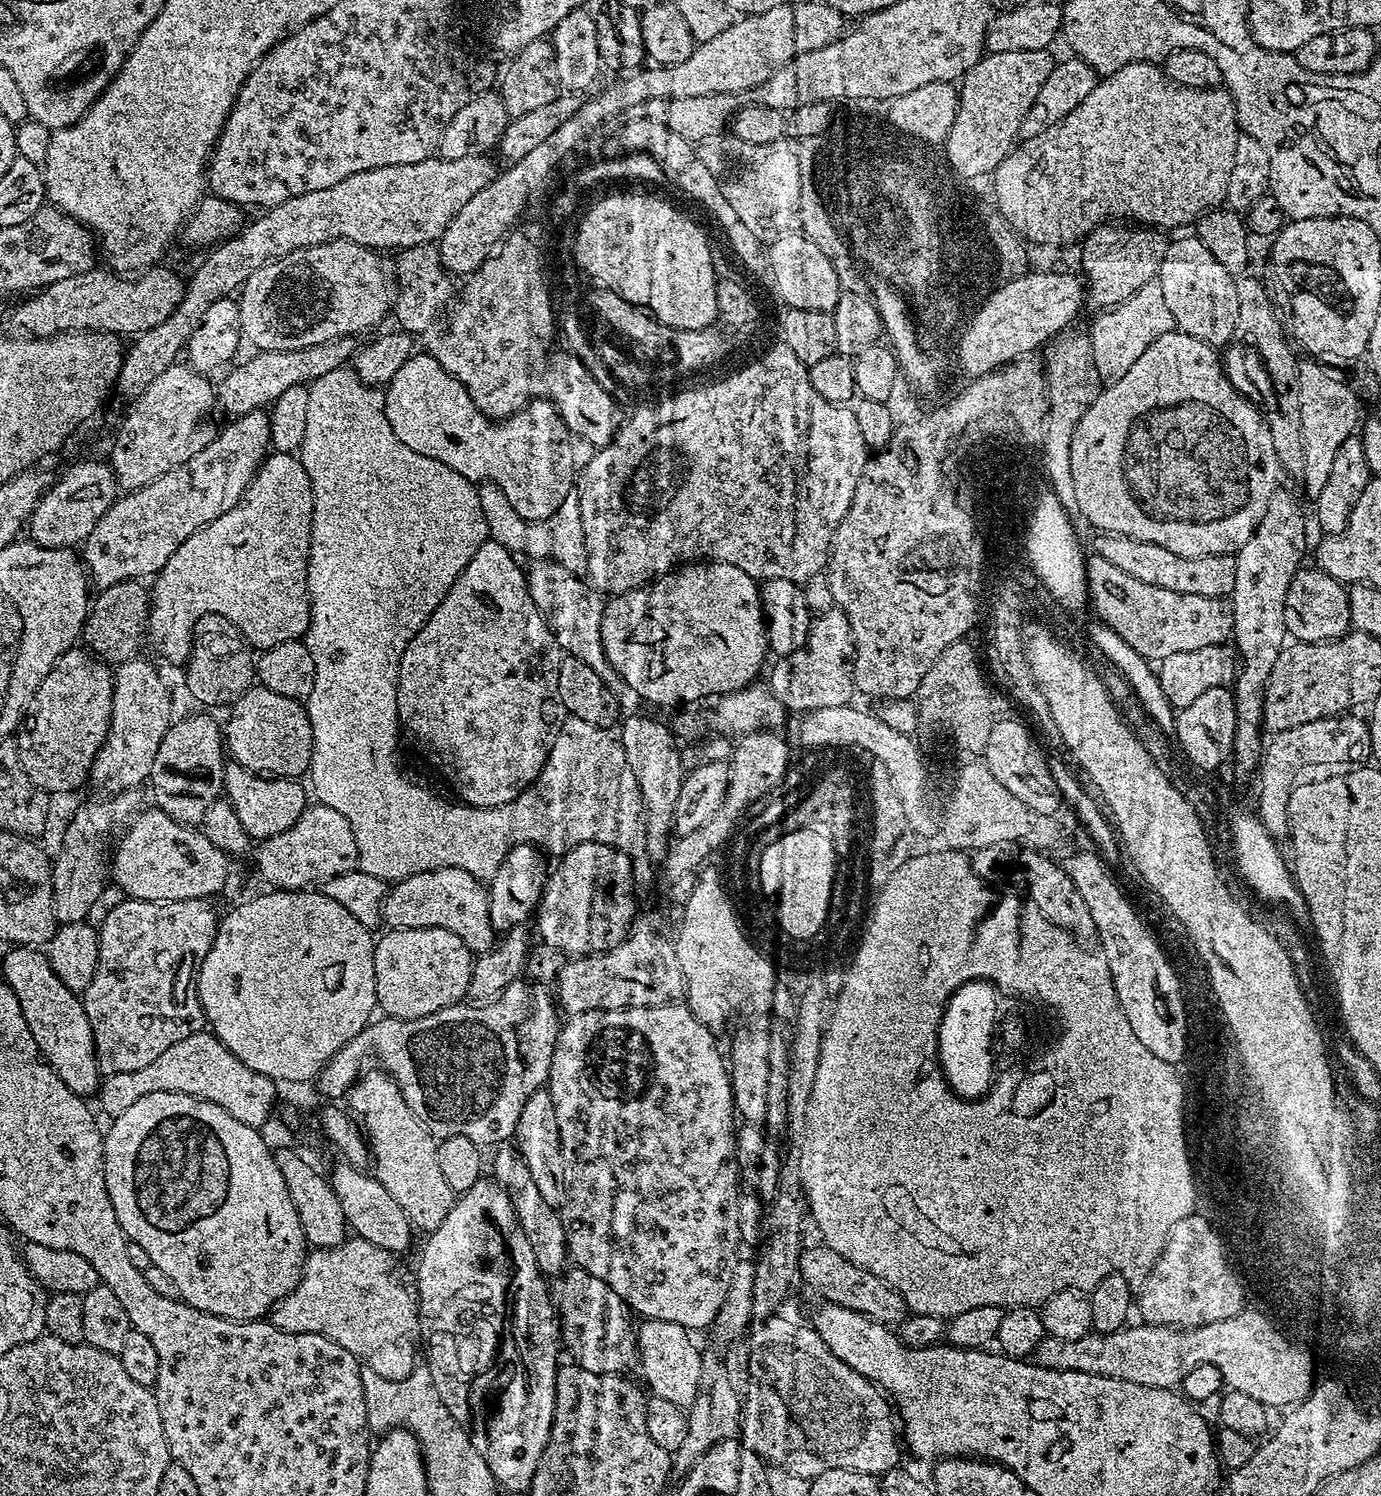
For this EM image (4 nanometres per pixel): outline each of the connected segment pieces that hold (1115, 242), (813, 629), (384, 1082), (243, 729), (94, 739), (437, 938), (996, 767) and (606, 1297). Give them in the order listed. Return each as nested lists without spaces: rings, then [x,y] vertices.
[[[1105,222],[1084,237],[1080,248],[1080,264],[1086,277],[1086,304],[1092,310],[1103,310],[1120,304],[1138,286],[1157,279],[1162,258],[1170,243],[1161,229],[1133,226],[1128,222]]]
[[[840,608],[819,613],[810,626],[806,642],[798,650],[779,657],[772,668],[770,687],[788,710],[804,714],[822,706],[849,704],[855,695],[853,682],[853,634]]]
[[[383,1070],[375,1071],[365,1071],[360,1079],[348,1089],[346,1101],[348,1100],[349,1105],[347,1104],[347,1107],[351,1115],[362,1125],[364,1138],[368,1142],[371,1163],[373,1165],[376,1163],[376,1169],[374,1169],[376,1179],[382,1182],[382,1186],[386,1186],[390,1198],[394,1198],[394,1202],[398,1202],[398,1206],[406,1210],[406,1218],[413,1226],[417,1229],[433,1230],[442,1225],[442,1220],[449,1214],[458,1197],[447,1184],[442,1169],[438,1166],[437,1137],[433,1136],[432,1131],[416,1117],[414,1110],[406,1106],[406,1098],[402,1098],[402,1090],[398,1090],[392,1077]]]
[[[253,686],[247,688],[231,705],[232,713],[228,716],[228,725],[222,728],[222,736],[226,741],[227,751],[231,759],[243,768],[273,778],[300,778],[312,767],[312,727],[307,707],[301,701],[291,700],[282,694],[274,694],[274,690]]]
[[[80,646],[69,648],[56,659],[50,674],[46,674],[38,686],[30,701],[30,711],[23,717],[22,727],[14,736],[20,761],[34,786],[49,794],[72,792],[83,780],[89,779],[96,752],[108,732],[112,713],[112,674],[113,669],[104,660]]]
[[[394,928],[375,941],[374,982],[379,1011],[394,1018],[422,1018],[468,996],[473,952],[450,930]]]
[[[997,719],[990,730],[982,760],[987,764],[990,774],[994,774],[994,778],[998,778],[998,782],[1002,782],[1002,786],[1006,786],[1010,794],[1014,794],[1014,798],[1026,802],[1030,810],[1052,814],[1062,804],[1062,795],[1055,782],[1050,760],[1044,757],[1043,750],[1036,745],[1036,740],[1028,733],[1026,725],[1019,724],[1016,720]]]
[[[572,1266],[565,1276],[559,1276],[555,1277],[556,1281],[551,1281],[550,1291],[560,1322],[560,1338],[566,1352],[572,1355],[569,1356],[571,1363],[577,1364],[582,1370],[594,1370],[596,1374],[619,1376],[631,1373],[631,1368],[633,1371],[638,1364],[637,1325],[632,1324],[634,1313],[628,1303],[618,1294],[614,1294],[614,1290],[610,1290],[606,1282],[602,1282],[602,1278],[594,1278],[594,1274],[590,1274],[585,1268]]]

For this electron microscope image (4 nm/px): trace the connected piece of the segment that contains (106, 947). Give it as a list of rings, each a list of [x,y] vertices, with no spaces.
[[[126,898],[110,914],[106,915],[104,921],[98,927],[100,941],[98,942],[98,966],[94,970],[94,978],[90,978],[90,986],[86,986],[82,993],[86,1018],[90,1018],[90,1030],[96,1047],[96,1065],[104,1076],[110,1074],[122,1074],[126,1070],[139,1070],[149,1062],[154,1062],[158,1054],[162,1054],[174,1042],[182,1042],[190,1034],[201,1031],[205,1027],[204,1011],[198,998],[196,989],[196,973],[200,970],[200,964],[206,958],[210,946],[216,937],[216,925],[218,923],[218,912],[211,908],[207,899],[202,900],[133,900]]]

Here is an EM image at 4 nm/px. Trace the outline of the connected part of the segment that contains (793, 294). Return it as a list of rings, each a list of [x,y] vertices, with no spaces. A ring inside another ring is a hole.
[[[790,232],[777,237],[767,249],[768,267],[771,268],[774,290],[789,308],[812,309],[831,312],[841,294],[838,274],[830,259],[811,241],[799,232]]]

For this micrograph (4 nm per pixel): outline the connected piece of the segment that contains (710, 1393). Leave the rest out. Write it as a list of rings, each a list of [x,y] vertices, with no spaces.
[[[704,1348],[702,1352],[702,1378],[698,1381],[698,1394],[694,1398],[692,1407],[687,1409],[688,1429],[686,1439],[676,1452],[671,1453],[672,1470],[677,1477],[685,1474],[710,1450],[715,1444],[723,1440],[733,1439],[740,1432],[740,1413],[742,1411],[742,1396],[738,1391],[738,1384],[732,1381],[724,1360],[712,1348]]]

